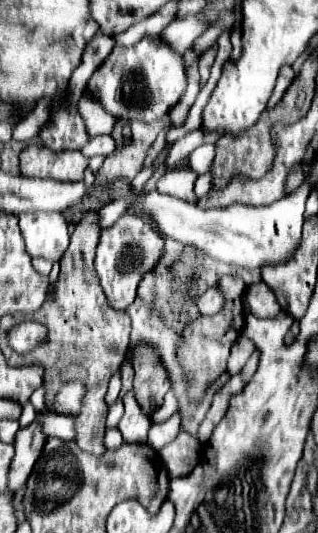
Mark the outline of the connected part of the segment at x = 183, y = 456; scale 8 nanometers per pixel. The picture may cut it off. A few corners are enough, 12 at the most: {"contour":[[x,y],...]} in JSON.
{"contour":[[180,432],[158,452],[170,478],[188,476],[202,448]]}

